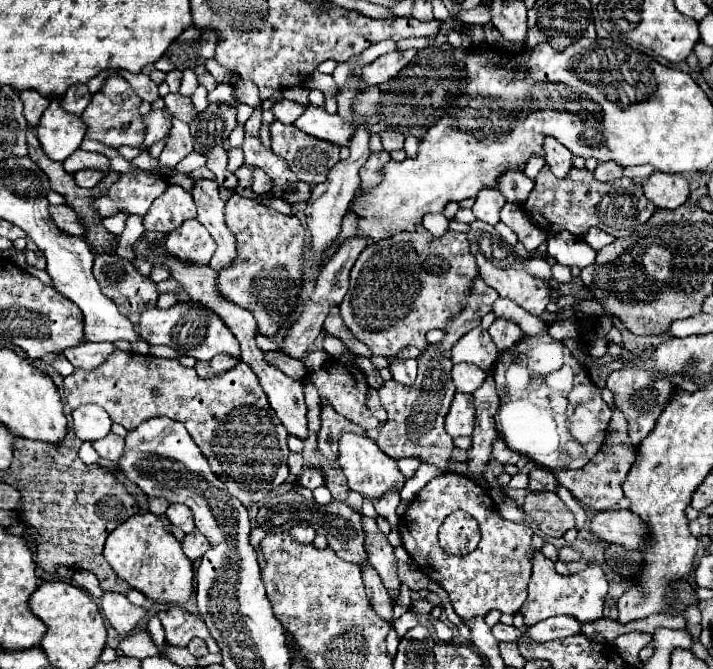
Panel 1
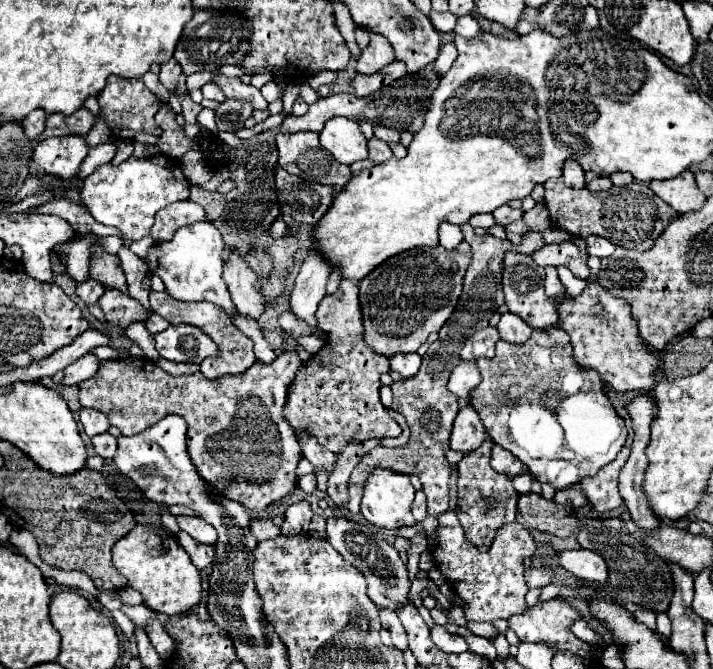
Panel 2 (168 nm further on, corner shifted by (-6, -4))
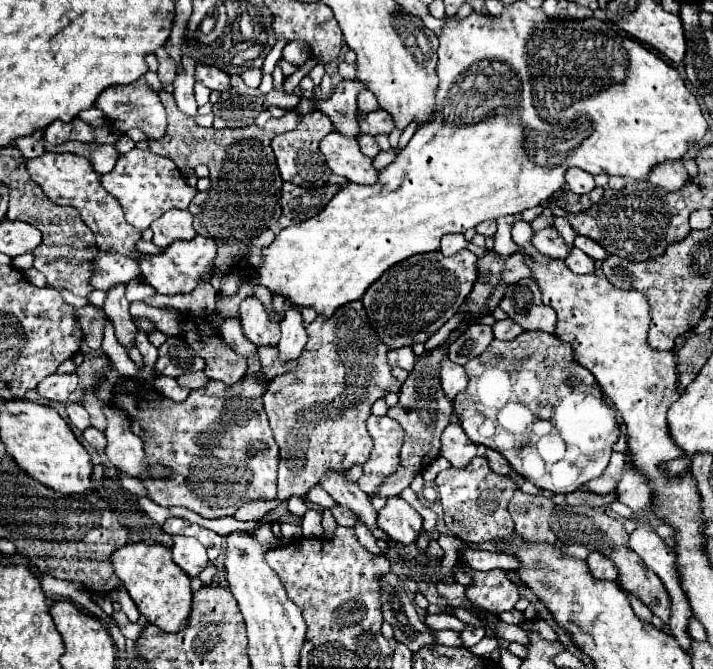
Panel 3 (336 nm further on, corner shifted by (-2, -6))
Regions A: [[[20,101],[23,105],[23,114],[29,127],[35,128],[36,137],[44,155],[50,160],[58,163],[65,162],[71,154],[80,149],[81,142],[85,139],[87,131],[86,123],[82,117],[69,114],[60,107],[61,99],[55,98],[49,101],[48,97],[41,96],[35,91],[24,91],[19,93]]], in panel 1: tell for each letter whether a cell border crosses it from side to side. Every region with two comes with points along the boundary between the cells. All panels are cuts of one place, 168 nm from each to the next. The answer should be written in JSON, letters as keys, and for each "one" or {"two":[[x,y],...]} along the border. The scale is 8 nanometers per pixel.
{"A":{"two":[[50,101],[41,114],[35,127]]}}

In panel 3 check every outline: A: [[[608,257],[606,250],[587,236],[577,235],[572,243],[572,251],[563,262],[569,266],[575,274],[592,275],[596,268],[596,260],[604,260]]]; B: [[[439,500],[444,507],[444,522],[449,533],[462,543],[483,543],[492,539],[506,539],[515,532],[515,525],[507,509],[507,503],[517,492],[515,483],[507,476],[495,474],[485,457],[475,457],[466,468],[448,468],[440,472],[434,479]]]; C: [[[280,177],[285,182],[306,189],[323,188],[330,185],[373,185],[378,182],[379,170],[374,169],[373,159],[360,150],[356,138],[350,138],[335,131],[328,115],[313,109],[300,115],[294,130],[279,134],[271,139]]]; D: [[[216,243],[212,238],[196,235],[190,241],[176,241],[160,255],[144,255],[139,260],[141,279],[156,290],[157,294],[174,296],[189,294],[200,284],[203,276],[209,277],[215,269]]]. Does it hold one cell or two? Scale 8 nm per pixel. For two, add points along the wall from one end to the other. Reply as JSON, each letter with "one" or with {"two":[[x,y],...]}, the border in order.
{"A":{"two":[[572,246],[586,253],[594,261]]},"B":"one","C":{"two":[[334,131],[330,131],[319,142],[319,150],[325,164],[347,182]]},"D":"one"}

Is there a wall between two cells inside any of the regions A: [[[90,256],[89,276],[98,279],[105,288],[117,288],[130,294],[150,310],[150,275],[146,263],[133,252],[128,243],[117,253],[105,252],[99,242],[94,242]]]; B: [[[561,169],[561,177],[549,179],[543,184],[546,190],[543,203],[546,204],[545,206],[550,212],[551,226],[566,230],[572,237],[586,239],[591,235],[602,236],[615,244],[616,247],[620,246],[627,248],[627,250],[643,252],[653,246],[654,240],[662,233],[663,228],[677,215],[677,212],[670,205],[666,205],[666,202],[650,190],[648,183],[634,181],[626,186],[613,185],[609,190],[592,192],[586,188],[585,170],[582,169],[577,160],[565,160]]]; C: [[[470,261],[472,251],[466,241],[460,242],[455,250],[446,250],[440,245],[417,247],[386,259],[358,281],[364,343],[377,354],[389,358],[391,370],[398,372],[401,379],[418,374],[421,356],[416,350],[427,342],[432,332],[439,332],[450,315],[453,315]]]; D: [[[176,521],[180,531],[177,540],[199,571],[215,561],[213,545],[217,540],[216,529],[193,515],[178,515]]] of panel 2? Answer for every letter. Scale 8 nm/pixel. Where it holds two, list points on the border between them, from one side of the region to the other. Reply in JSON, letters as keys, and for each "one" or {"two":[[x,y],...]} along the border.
{"A":{"two":[[117,253],[125,278],[127,292]]},"B":{"two":[[561,176],[567,186],[574,188],[585,186]]},"C":{"two":[[416,352],[398,352],[389,359]]},"D":{"two":[[180,531],[185,531],[200,542],[212,545]]}}

